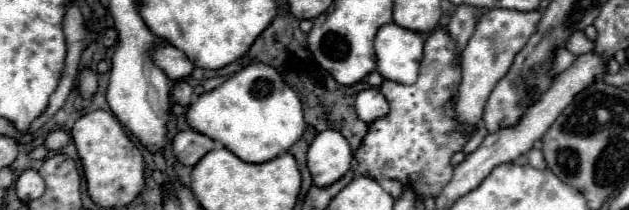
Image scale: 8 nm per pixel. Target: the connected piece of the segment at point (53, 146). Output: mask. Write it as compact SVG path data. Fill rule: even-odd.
M51 131L47 137L45 137L45 147L49 151L59 151L63 149L65 145L69 143L69 135L65 131Z

